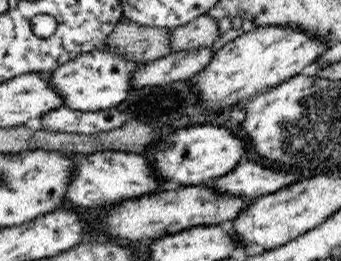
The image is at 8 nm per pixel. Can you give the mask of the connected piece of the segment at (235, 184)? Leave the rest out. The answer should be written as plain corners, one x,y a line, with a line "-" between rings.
245,161
227,175
213,178
203,185
219,193
251,201
265,194
273,194
296,181
295,174
276,172
261,164

